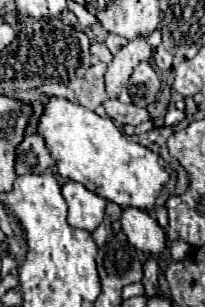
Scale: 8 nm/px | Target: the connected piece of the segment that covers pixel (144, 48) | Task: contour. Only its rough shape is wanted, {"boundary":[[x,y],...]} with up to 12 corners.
{"boundary":[[145,37],[113,55],[105,73],[109,97],[117,97],[139,61],[151,57]]}

